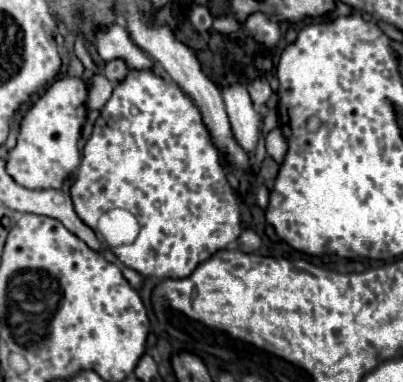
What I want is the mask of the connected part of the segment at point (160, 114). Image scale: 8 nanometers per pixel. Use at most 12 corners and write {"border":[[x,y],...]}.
{"border":[[150,70],[114,86],[70,194],[142,276],[186,278],[242,232],[198,108]]}

